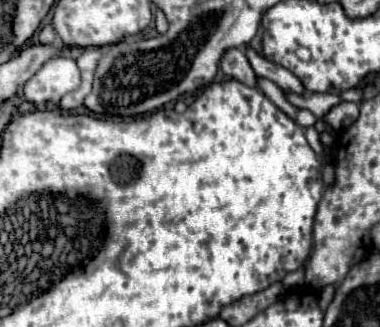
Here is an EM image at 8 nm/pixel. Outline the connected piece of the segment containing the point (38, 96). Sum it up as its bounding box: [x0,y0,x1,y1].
[24,57,80,105]

